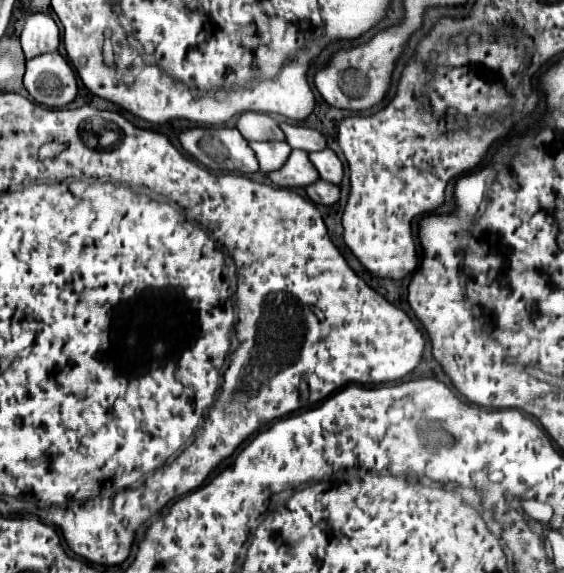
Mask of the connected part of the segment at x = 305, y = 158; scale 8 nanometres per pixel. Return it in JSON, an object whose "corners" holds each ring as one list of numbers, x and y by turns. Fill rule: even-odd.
{"corners":[[293,150,287,166,283,166,279,172,269,174,269,178,281,188,307,188,319,180,319,172,313,168,307,152]]}

